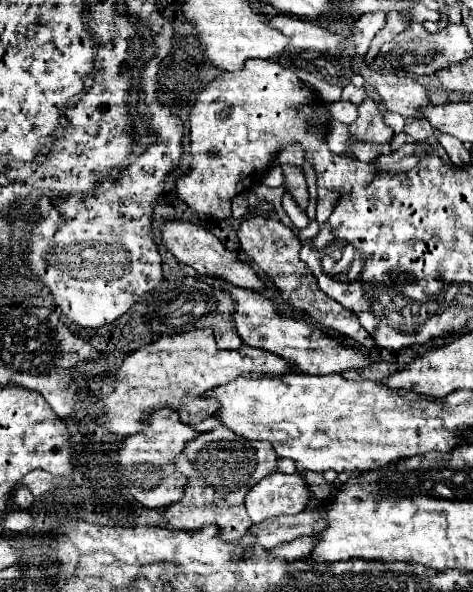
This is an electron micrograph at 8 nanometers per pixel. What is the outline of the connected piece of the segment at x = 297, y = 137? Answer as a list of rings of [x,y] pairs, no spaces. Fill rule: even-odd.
[[[248,59],[240,71],[222,73],[198,95],[198,101],[192,107],[192,113],[190,113],[190,141],[192,141],[192,145],[190,147],[192,147],[194,167],[190,169],[188,175],[180,177],[180,181],[176,183],[178,197],[184,203],[188,203],[192,209],[196,209],[198,213],[212,217],[214,221],[228,219],[232,215],[232,211],[230,211],[232,199],[236,195],[240,195],[242,191],[260,183],[262,175],[268,171],[266,165],[270,165],[270,157],[284,151],[288,145],[302,145],[306,159],[312,163],[312,167],[316,171],[316,183],[318,183],[316,221],[318,221],[318,226],[316,223],[310,222],[306,228],[298,230],[297,236],[302,243],[315,237],[320,229],[319,223],[324,223],[330,217],[330,213],[336,207],[336,203],[340,201],[340,197],[344,193],[358,191],[362,187],[366,187],[376,175],[375,163],[345,159],[328,149],[326,135],[324,135],[322,125],[314,113],[316,103],[320,103],[320,101],[316,99],[314,91],[310,91],[310,87],[306,87],[306,83],[302,83],[288,67],[280,65],[278,61]],[[310,227],[316,227],[314,235],[310,235]]]

